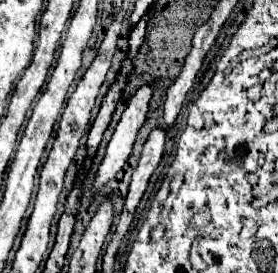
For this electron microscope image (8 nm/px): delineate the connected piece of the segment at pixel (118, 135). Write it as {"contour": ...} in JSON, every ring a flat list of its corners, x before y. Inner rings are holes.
{"contour":[[152,83,142,85,136,95,130,99,128,107,122,113,122,119,108,143,106,155,98,167,96,173,96,181,94,187,100,189,104,183,108,183,110,179,116,177,116,173,124,167,124,163,128,161,130,153,132,153,132,145,136,141,136,135,140,131,140,127,146,121,146,113,148,113,148,103,152,99]]}

